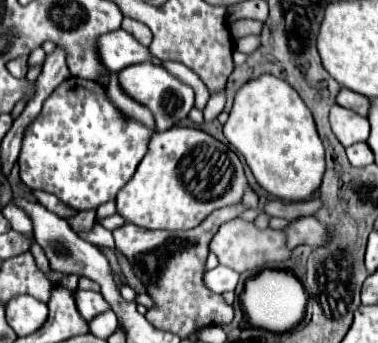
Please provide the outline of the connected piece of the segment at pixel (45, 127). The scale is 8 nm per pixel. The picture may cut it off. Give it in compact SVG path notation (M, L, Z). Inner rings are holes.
M69 78L43 102L43 108L35 122L31 122L23 132L21 152L19 152L19 176L31 190L45 190L55 194L61 202L73 210L91 210L101 204L115 200L117 192L135 174L137 164L147 152L149 136L155 130L145 128L135 120L127 120L115 106L107 100L105 88L93 80Z

